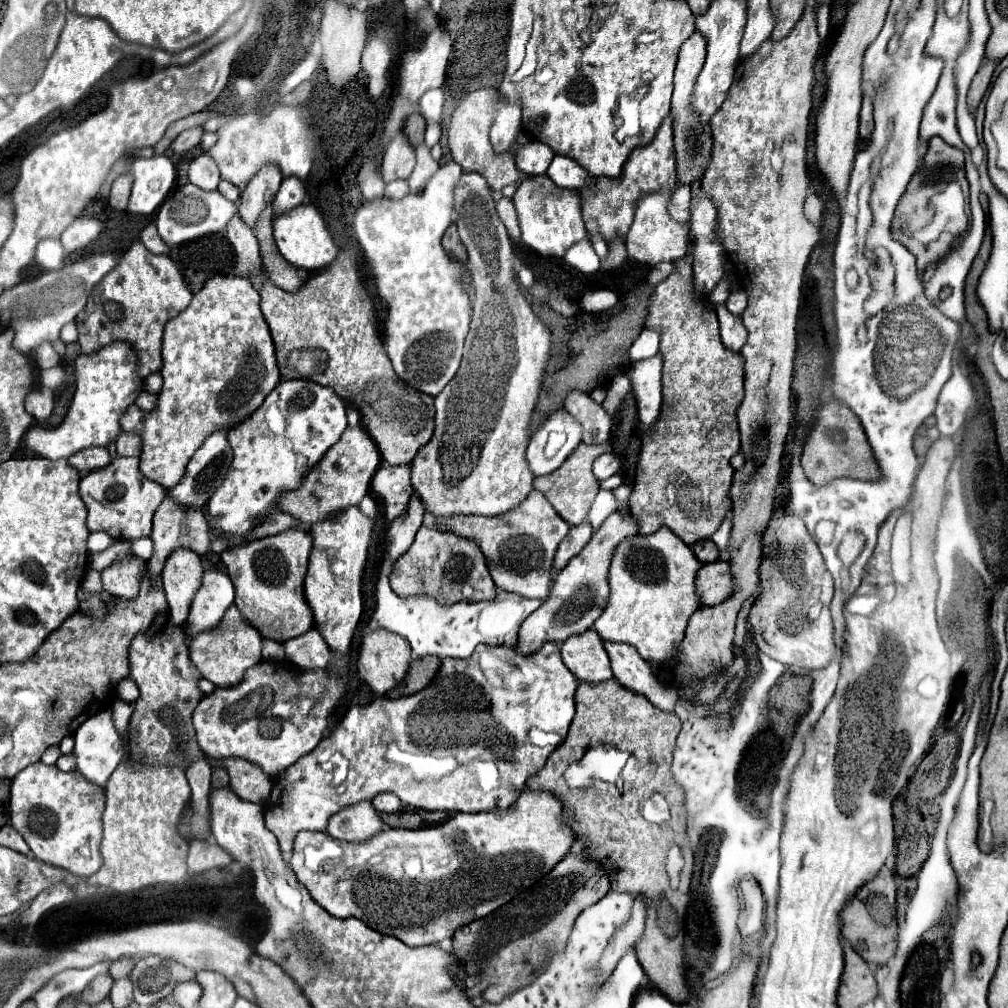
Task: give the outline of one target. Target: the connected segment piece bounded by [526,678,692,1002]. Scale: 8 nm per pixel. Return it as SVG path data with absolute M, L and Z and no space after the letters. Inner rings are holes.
M616 678L600 684L580 682L574 698L576 714L566 740L548 756L544 770L526 782L526 788L550 792L562 802L562 822L574 830L576 840L584 842L582 850L590 856L590 862L598 862L608 872L612 892L630 892L646 900L646 926L636 944L638 962L660 992L674 1002L684 1002L688 998L682 972L684 934L682 930L670 930L670 912L676 912L672 906L688 906L692 876L692 846L686 836L684 790L672 776L672 754L680 720L674 712L658 710L648 698L620 686ZM572 788L588 790L578 792ZM640 798L650 798L644 802L642 812ZM672 846L678 846L684 858L678 888L670 886L668 876L668 852Z

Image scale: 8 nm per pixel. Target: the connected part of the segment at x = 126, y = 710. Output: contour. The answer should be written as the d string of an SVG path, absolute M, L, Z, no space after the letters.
M116 700L114 706L112 706L112 712L114 712L114 724L116 724L118 732L122 736L126 736L126 726L128 726L128 718L132 714L132 704L126 704L122 700Z

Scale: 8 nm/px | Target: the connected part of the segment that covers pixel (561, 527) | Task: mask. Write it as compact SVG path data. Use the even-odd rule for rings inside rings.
M532 490L516 508L498 516L450 516L436 518L436 530L452 532L460 538L470 538L486 556L486 564L496 588L520 594L524 598L544 600L552 582L552 560L560 540L568 534L570 524L554 510L546 496Z

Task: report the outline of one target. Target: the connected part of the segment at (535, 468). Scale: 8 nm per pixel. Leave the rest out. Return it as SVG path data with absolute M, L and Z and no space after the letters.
M564 408L550 412L530 438L526 460L534 476L558 470L582 442L580 422Z

